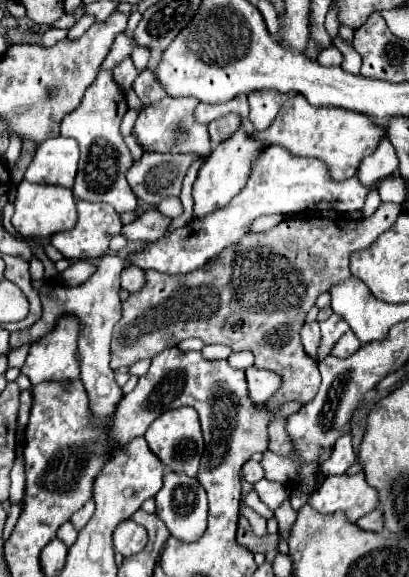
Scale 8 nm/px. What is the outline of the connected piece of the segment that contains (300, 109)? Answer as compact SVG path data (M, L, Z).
M294 96L286 100L278 118L268 130L250 134L250 138L260 140L264 144L278 144L294 156L322 160L334 182L352 178L356 174L360 160L372 154L380 138L384 136L386 130L380 128L380 124L376 124L370 116L362 116L362 112L350 112L344 108L330 108L330 106L316 108L308 104L304 96Z

